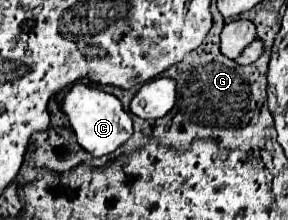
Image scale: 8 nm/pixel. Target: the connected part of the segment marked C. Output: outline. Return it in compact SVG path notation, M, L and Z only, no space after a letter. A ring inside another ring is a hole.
M74 84L62 102L62 110L70 120L70 126L78 138L78 144L92 156L104 156L104 154L114 152L134 132L132 130L132 114L122 108L122 102L116 96L104 92L96 86Z

